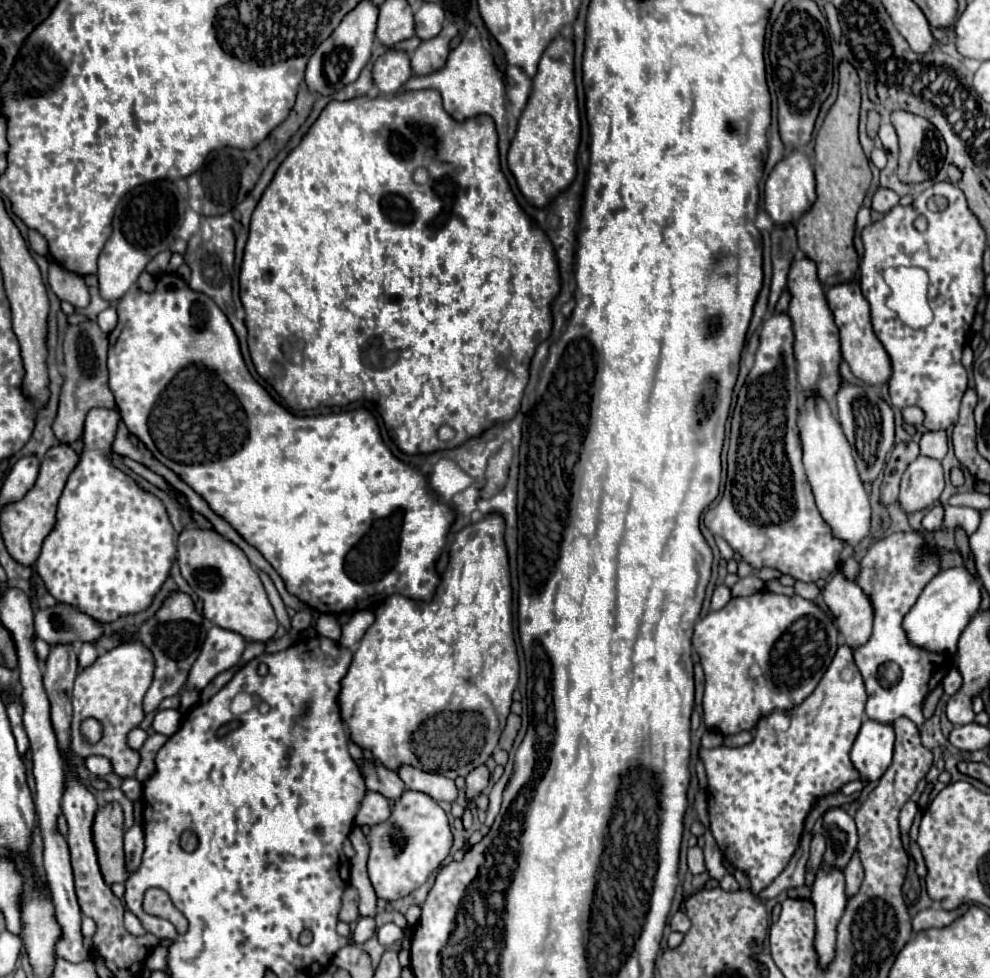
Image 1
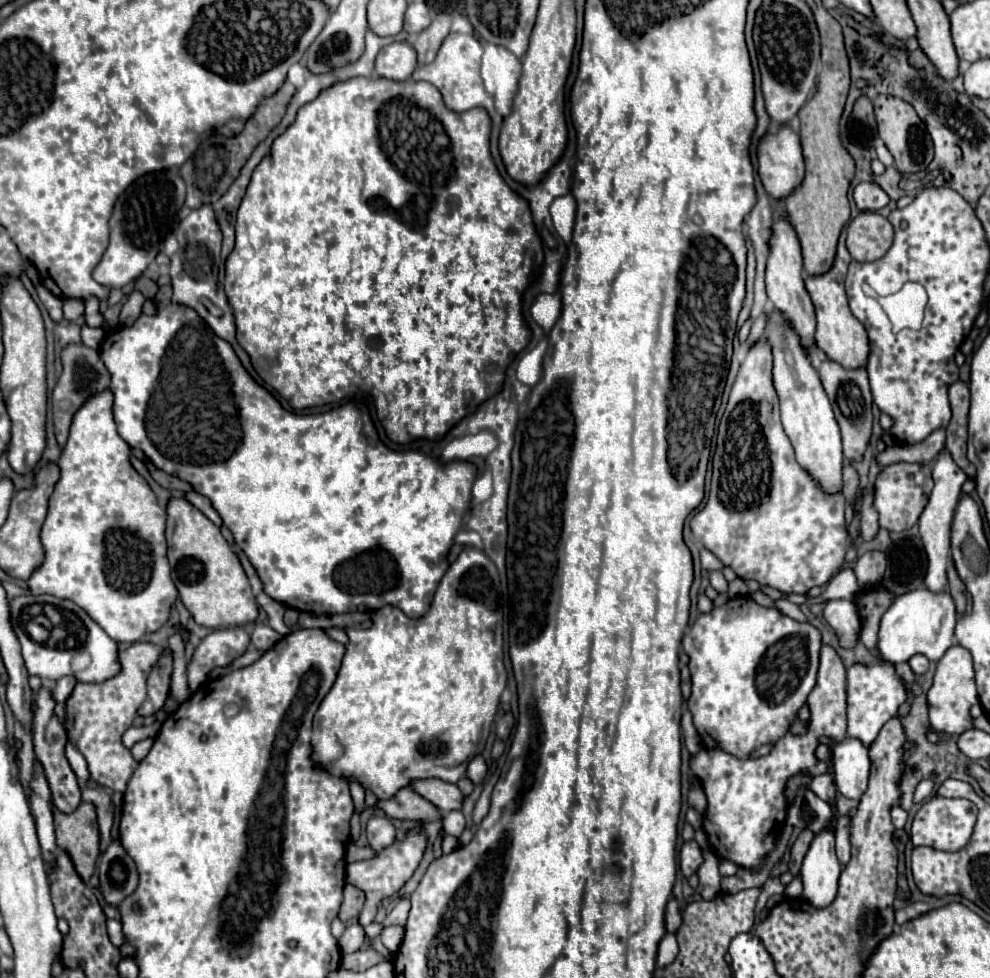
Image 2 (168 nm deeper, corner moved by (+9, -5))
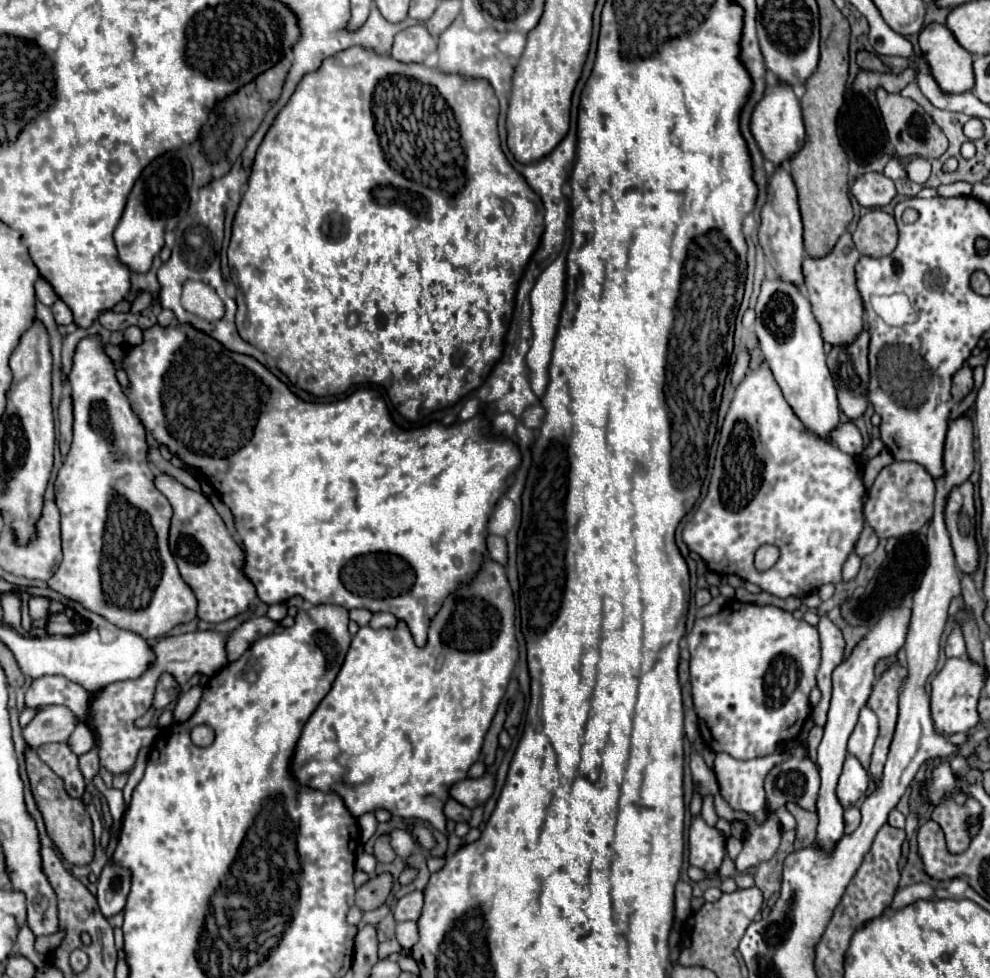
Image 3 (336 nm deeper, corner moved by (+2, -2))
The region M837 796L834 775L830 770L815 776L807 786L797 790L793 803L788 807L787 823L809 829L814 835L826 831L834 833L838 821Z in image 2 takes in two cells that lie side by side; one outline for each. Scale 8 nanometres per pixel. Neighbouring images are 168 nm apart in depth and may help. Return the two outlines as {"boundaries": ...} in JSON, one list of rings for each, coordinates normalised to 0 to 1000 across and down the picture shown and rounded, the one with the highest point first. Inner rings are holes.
{"boundaries":[[[[838,787],[833,791],[823,793],[813,805],[819,808],[819,810],[822,810],[825,815],[837,820],[837,822],[843,825],[843,817],[846,814],[846,808],[844,808],[842,792]]],[[[813,804],[808,805],[802,815],[801,821],[796,825],[795,842],[817,848],[822,854],[844,850],[846,832],[840,822],[825,815]]]]}

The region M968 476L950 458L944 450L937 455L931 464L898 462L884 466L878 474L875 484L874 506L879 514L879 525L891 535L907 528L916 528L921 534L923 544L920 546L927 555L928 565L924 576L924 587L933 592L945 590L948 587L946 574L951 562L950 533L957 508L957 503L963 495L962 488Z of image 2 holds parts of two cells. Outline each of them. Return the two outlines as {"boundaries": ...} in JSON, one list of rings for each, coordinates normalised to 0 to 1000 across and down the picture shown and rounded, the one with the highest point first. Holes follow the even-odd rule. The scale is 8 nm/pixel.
{"boundaries":[[[[954,460],[946,465],[941,475],[941,488],[943,491],[942,502],[940,503],[938,514],[928,529],[925,543],[928,542],[932,556],[929,558],[936,567],[937,578],[935,588],[933,589],[933,600],[942,605],[955,603],[958,600],[958,591],[956,587],[959,575],[961,575],[960,563],[960,545],[967,519],[967,514],[973,506],[972,499],[978,487],[965,474],[963,468],[960,468],[959,462]]],[[[915,472],[897,474],[887,485],[881,498],[884,502],[883,517],[888,526],[889,539],[894,540],[900,547],[920,538],[924,541],[942,502],[941,475]]]]}

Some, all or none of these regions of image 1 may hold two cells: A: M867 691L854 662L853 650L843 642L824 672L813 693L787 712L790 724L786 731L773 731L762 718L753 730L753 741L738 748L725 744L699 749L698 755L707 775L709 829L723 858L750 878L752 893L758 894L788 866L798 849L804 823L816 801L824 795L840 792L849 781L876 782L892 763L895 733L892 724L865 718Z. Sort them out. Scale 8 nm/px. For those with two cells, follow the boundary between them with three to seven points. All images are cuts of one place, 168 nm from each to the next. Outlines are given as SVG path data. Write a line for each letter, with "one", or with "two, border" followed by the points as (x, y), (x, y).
A: two, border (865, 718), (849, 748), (849, 760), (859, 778)

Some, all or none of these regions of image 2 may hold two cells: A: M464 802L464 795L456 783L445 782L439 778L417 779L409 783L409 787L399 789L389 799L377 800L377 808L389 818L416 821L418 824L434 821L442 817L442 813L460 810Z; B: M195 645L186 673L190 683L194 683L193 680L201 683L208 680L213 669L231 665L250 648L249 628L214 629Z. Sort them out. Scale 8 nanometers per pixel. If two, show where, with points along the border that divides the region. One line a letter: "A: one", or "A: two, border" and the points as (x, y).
A: two, border (407, 787), (429, 801), (441, 813)
B: one

